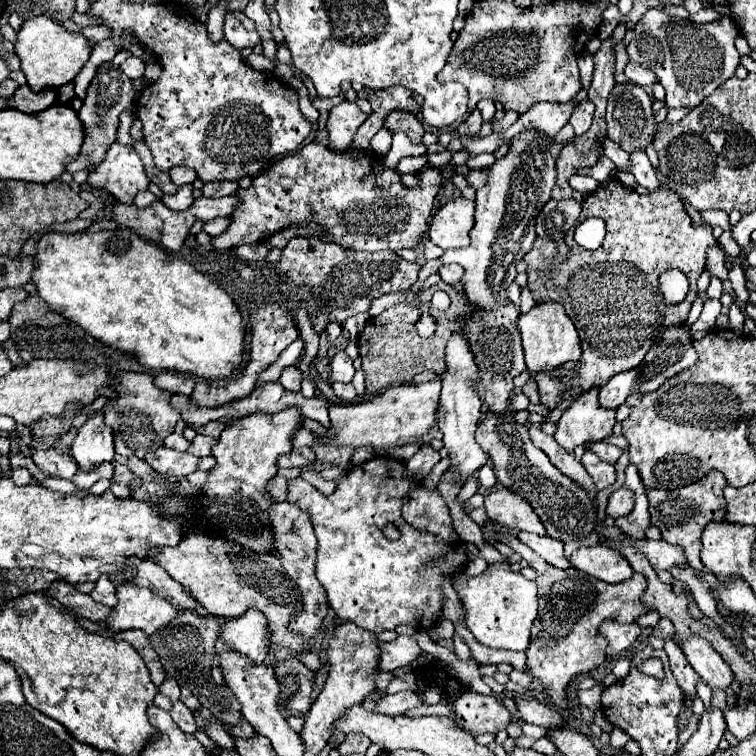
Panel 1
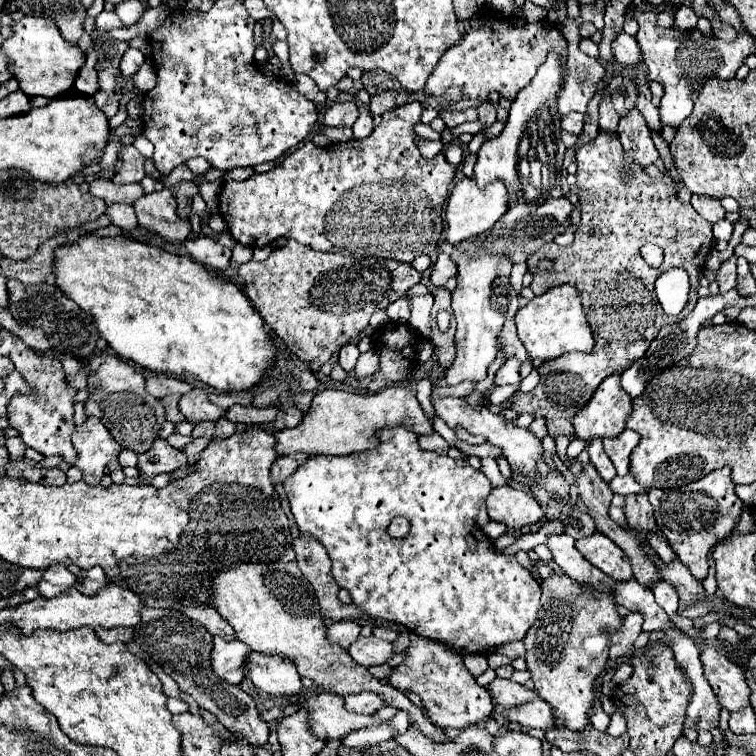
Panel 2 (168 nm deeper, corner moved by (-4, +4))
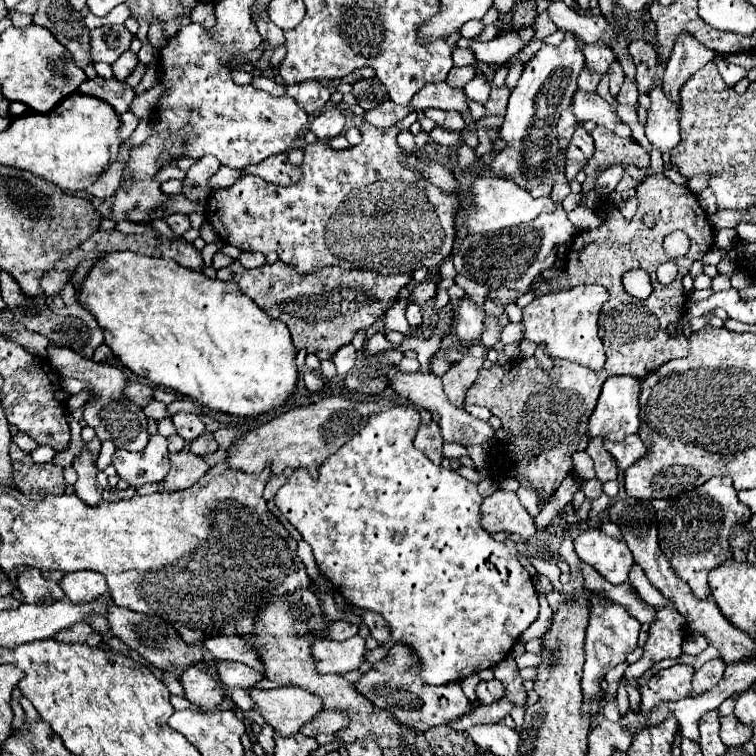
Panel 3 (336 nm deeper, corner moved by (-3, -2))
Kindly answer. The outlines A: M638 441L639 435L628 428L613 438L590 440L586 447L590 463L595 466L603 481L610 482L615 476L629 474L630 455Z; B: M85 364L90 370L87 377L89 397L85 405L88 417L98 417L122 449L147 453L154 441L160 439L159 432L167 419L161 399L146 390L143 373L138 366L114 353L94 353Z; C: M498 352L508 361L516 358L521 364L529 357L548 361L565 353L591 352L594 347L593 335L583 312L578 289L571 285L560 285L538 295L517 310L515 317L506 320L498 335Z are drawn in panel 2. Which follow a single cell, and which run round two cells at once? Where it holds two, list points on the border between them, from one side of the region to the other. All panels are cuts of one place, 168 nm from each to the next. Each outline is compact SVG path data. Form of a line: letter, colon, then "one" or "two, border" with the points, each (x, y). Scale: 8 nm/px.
A: two, border (602, 440), (603, 451), (612, 462), (617, 475)
B: one
C: two, border (514, 319), (518, 339), (529, 356)

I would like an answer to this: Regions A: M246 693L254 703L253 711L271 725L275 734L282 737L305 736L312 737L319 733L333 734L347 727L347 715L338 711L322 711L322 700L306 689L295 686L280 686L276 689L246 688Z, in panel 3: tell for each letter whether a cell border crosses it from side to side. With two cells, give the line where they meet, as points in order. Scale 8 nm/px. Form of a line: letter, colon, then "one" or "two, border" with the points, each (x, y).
A: two, border (321, 711), (301, 727), (298, 732), (300, 734)

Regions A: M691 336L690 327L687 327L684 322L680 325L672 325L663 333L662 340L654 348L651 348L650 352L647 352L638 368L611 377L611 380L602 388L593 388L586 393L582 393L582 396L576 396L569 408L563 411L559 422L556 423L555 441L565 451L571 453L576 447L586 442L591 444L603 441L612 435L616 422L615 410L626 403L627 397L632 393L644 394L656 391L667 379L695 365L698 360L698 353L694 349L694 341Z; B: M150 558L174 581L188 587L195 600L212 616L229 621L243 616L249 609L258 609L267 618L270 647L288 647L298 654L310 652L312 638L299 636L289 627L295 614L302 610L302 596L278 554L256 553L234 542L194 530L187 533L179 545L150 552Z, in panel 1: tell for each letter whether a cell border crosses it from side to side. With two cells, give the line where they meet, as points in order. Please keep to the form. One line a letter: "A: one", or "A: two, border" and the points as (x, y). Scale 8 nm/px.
A: two, border (600, 388), (597, 398), (598, 402), (604, 408), (614, 410)
B: one

